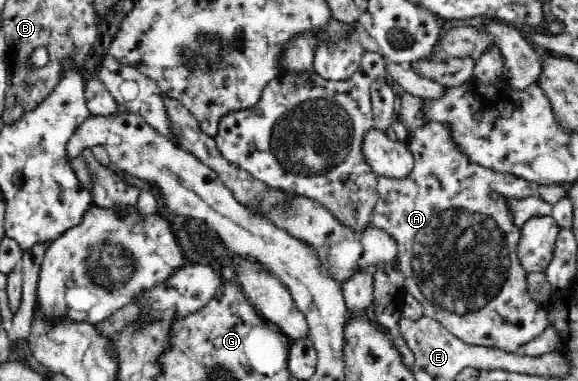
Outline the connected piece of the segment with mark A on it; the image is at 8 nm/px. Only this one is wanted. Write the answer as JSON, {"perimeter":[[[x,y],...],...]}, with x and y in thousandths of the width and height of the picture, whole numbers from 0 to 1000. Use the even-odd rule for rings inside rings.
{"perimeter":[[[747,318],[723,331],[718,341],[715,352],[704,357],[704,367],[701,370],[715,412],[713,444],[706,451],[706,459],[690,467],[668,462],[664,457],[651,459],[652,520],[638,575],[651,596],[661,598],[678,614],[682,630],[689,635],[689,685],[692,688],[692,714],[701,727],[702,764],[713,772],[730,798],[734,827],[758,840],[768,858],[775,861],[784,879],[789,879],[792,890],[798,890],[798,895],[804,900],[813,900],[815,906],[841,906],[843,911],[869,916],[879,927],[889,927],[907,906],[907,900],[922,895],[927,885],[938,879],[952,853],[952,843],[948,843],[948,811],[938,801],[938,795],[927,790],[926,782],[919,777],[919,769],[913,766],[912,717],[910,709],[907,709],[907,698],[900,693],[894,661],[901,625],[901,596],[894,593],[891,580],[886,577],[889,567],[886,567],[886,551],[882,546],[886,525],[905,525],[913,522],[913,517],[931,514],[933,486],[881,454],[865,454],[853,444],[830,438],[810,423],[810,415],[799,407],[798,396],[789,391],[789,383],[782,367],[779,367],[779,346],[775,346],[768,325]],[[851,499],[863,507],[863,517],[858,525],[846,514],[846,501]]]}

